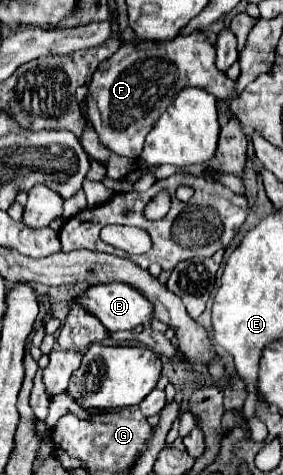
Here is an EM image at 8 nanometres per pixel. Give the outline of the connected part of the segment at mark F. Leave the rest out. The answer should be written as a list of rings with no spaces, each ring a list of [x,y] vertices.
[[[195,31],[187,37],[177,37],[173,41],[145,41],[143,45],[121,45],[119,51],[103,61],[93,73],[89,85],[89,119],[99,135],[99,139],[117,155],[137,159],[143,151],[147,133],[155,127],[155,121],[167,111],[171,101],[187,87],[199,87],[213,93],[219,101],[225,101],[235,91],[235,81],[227,77],[225,71],[215,67],[215,49],[201,31]]]

